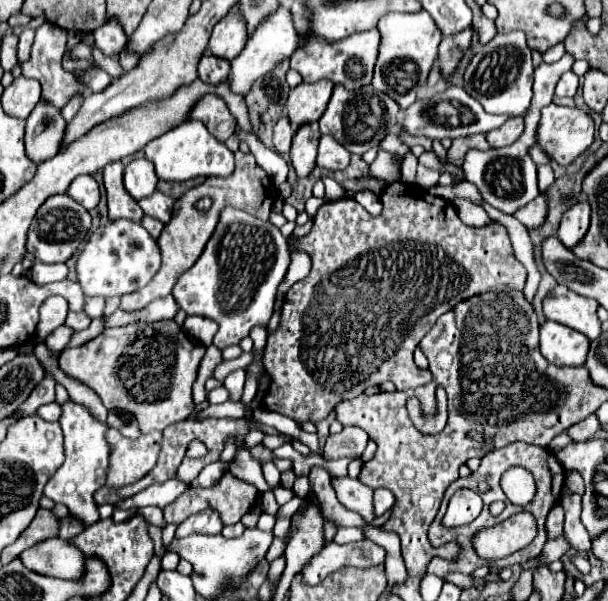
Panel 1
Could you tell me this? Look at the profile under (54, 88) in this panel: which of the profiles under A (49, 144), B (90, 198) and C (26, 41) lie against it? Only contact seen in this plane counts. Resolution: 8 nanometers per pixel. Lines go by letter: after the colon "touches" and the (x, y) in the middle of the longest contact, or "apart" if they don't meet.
A: touches (50, 104)
B: apart
C: touches (31, 48)

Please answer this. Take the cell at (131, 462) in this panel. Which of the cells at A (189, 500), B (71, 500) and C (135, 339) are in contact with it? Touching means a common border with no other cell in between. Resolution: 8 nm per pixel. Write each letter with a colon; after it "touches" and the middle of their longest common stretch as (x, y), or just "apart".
A: apart
B: touches (109, 455)
C: touches (152, 430)

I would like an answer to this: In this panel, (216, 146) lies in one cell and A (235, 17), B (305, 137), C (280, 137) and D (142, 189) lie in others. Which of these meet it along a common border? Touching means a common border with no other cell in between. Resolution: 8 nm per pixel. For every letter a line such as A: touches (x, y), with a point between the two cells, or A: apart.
A: apart
B: apart
C: apart
D: touches (153, 167)

